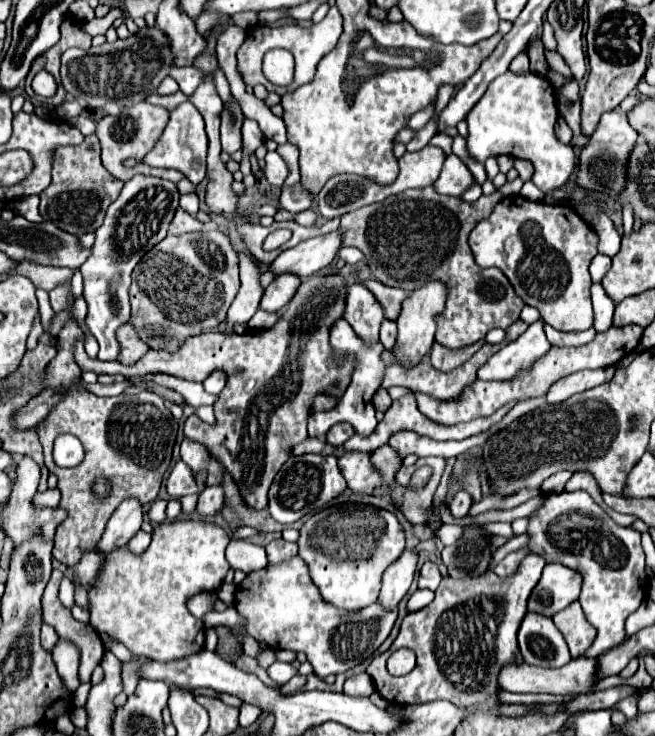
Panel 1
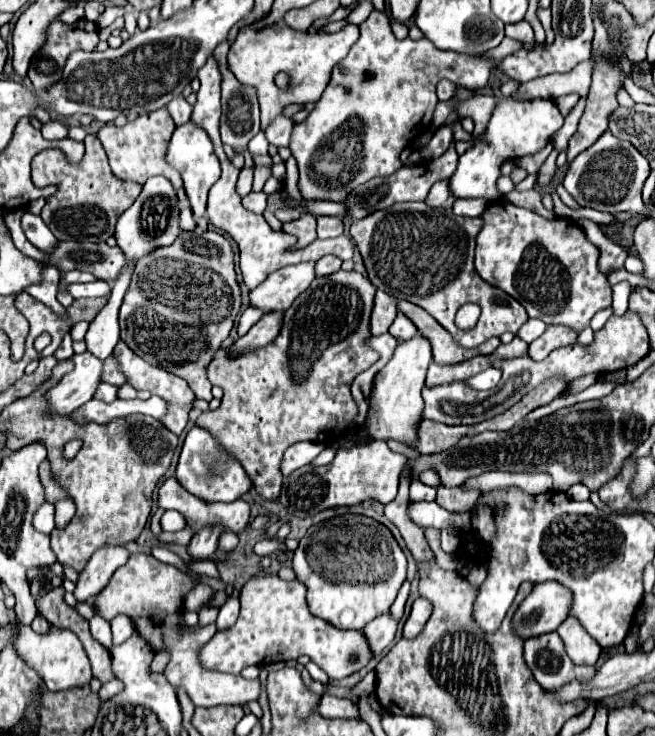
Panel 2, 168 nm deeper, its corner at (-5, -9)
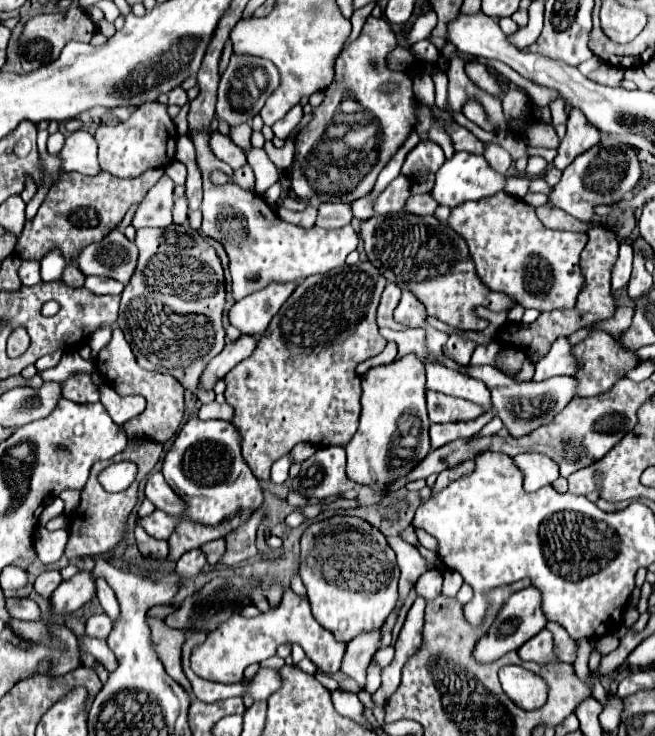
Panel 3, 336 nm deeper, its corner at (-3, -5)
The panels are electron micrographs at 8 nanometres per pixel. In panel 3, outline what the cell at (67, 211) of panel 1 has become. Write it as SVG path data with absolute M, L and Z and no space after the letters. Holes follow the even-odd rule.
M151 169L135 179L119 179L107 171L99 171L99 175L83 175L83 173L65 173L59 183L53 185L41 203L35 219L25 223L21 237L17 239L15 253L21 259L41 259L51 247L59 247L65 259L71 263L63 273L63 283L69 287L83 287L85 275L79 271L75 263L75 255L87 245L103 239L109 231L113 231L131 205L139 203L143 195L153 187L153 183L163 175L163 169Z

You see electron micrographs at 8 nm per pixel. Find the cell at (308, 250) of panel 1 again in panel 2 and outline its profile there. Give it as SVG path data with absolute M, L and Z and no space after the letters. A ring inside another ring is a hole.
M299 263L299 265L283 267L283 269L275 271L273 275L269 275L259 287L255 287L255 289L249 293L249 307L261 309L263 313L285 311L285 309L289 309L291 303L311 285L313 279L315 279L315 263Z

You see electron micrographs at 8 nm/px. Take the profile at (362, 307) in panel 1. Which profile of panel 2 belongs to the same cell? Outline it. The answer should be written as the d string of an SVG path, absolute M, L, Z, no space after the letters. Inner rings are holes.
M377 291L375 295L375 307L371 313L371 333L381 335L389 329L397 315L397 299L391 297L389 293Z

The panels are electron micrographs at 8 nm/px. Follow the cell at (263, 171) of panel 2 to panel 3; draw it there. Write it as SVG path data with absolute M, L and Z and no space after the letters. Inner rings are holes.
M251 149L247 153L247 161L253 167L253 173L255 173L255 179L257 179L255 191L259 195L263 195L279 179L279 171L273 165L273 161L267 157L265 149Z

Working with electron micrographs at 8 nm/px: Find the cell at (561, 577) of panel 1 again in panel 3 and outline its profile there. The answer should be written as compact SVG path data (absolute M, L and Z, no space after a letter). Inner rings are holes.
M527 587L517 591L515 595L511 595L511 599L503 605L503 609L499 611L499 617L495 619L495 623L491 625L489 633L477 643L475 647L475 657L481 663L489 663L495 661L499 657L503 657L509 651L519 649L525 641L529 641L533 635L537 635L541 629L545 629L547 625L547 617L541 609L541 593L535 587Z

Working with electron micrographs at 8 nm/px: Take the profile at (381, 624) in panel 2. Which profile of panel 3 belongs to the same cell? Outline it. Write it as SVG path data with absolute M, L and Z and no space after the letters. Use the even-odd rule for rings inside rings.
M371 629L359 633L355 639L347 643L347 651L343 657L341 671L353 677L359 687L365 687L365 677L367 677L367 667L371 663L373 653L381 647L381 629Z

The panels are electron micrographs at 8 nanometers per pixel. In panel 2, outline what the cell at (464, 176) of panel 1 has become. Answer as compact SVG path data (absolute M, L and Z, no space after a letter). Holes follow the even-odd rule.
M441 181L441 183L435 183L425 199L425 203L429 207L441 207L441 209L449 209L453 205L453 195L449 193L449 181Z

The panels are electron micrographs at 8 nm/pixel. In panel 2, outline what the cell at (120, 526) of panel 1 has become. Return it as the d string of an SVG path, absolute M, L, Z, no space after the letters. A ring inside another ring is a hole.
M125 545L115 547L103 547L99 549L87 563L87 567L79 573L79 579L75 583L75 599L77 601L89 601L95 599L97 593L101 593L111 575L117 571L117 567L125 565L129 559L129 551Z

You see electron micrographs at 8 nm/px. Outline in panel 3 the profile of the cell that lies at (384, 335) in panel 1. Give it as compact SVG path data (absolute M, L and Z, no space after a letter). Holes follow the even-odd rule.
M403 291L403 297L395 309L395 321L405 327L423 327L425 325L425 307L411 295Z

